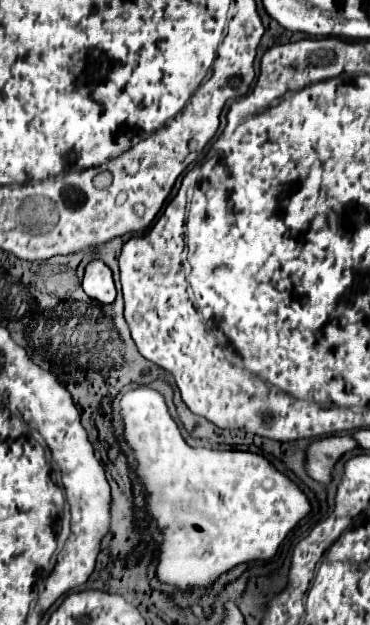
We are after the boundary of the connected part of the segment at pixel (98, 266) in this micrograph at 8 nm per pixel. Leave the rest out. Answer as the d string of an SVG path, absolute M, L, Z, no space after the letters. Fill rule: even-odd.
M92 261L86 267L84 279L82 279L82 287L84 287L86 295L90 299L94 299L94 301L114 303L114 299L116 299L116 287L114 287L112 271L102 261Z

